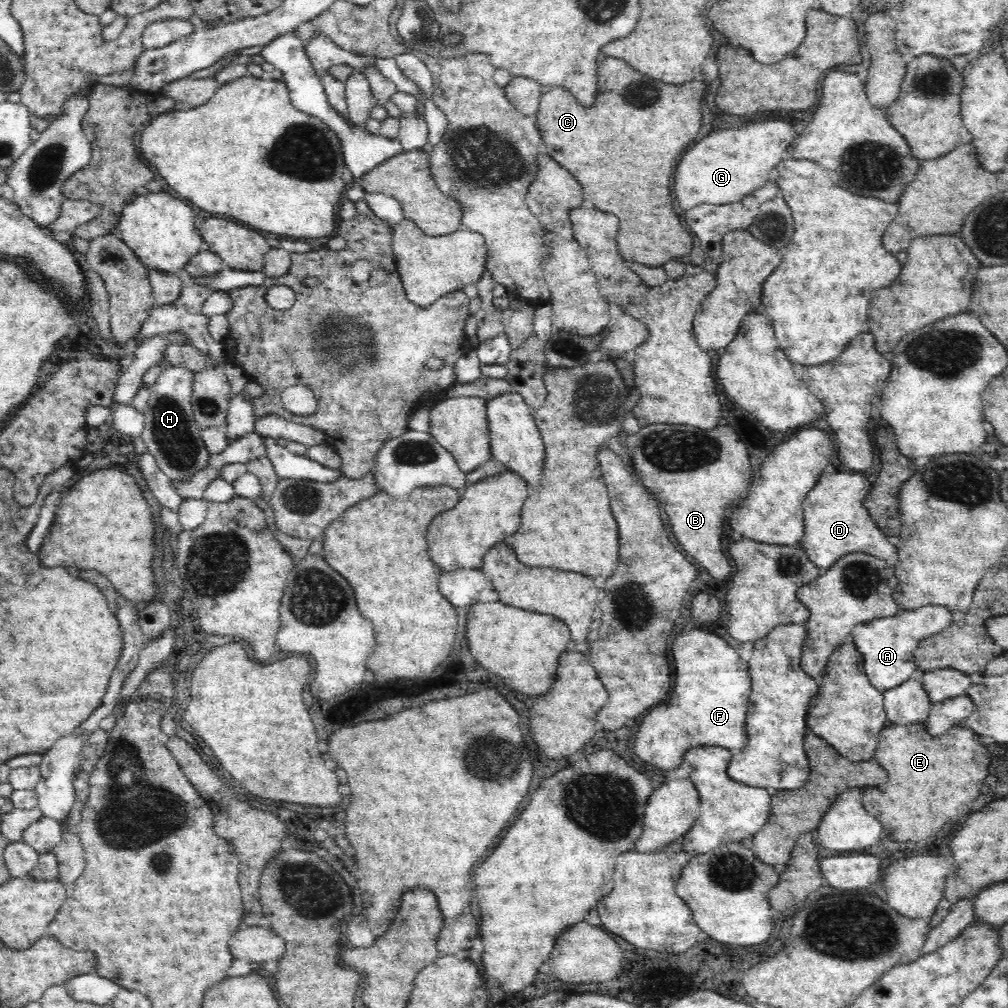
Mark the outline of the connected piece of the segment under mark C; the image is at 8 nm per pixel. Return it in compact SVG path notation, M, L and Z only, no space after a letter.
M613 57L600 62L598 68L598 94L590 108L580 104L564 87L553 87L540 95L536 117L541 138L547 153L560 162L560 166L568 168L582 184L586 198L590 198L602 212L612 212L620 218L617 232L620 257L645 266L661 267L665 262L688 255L697 243L692 232L684 228L674 212L670 184L678 158L684 154L684 146L688 148L700 132L700 102L704 100L706 86L700 80L680 86L664 84Z

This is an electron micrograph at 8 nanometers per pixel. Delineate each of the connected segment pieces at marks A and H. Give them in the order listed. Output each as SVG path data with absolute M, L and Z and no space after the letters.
M930 605L914 610L900 610L896 616L857 624L851 635L858 652L863 656L863 667L872 686L883 692L918 676L915 652L920 641L944 630L952 624L953 619L953 612L948 608Z
M168 366L150 388L150 398L144 409L145 426L141 437L159 469L173 480L186 480L194 472L202 470L211 455L202 440L201 428L191 407L193 380L193 371L181 366Z

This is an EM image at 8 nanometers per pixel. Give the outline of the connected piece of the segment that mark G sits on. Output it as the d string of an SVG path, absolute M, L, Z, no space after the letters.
M770 120L738 130L718 130L702 138L680 160L674 174L674 196L680 208L700 204L730 204L762 188L773 176L771 170L782 162L782 154L796 138L792 124Z

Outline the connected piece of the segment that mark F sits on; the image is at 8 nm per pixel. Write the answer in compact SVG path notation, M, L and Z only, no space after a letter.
M690 630L680 634L672 642L672 654L676 664L676 686L670 698L664 700L666 708L652 708L648 716L642 720L640 730L636 734L636 754L644 763L658 766L662 770L674 770L681 767L688 748L722 746L730 752L738 752L746 748L746 708L750 696L750 672L748 662L738 656L738 652L720 636L706 630Z

